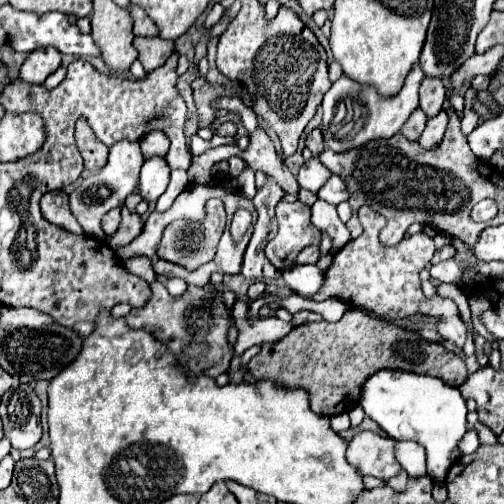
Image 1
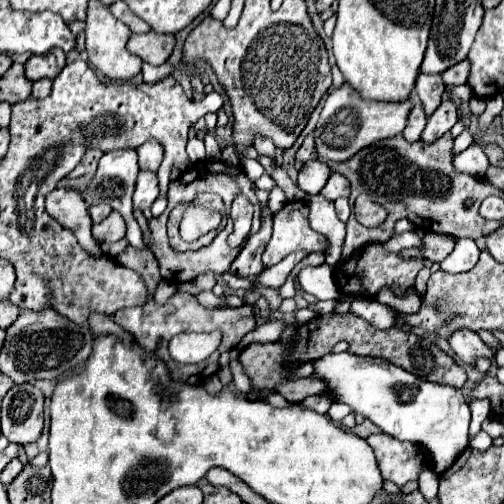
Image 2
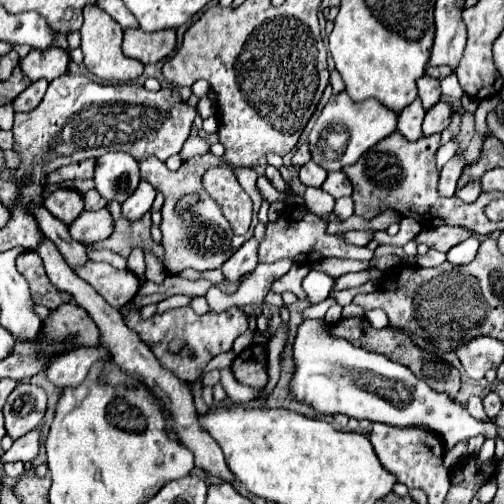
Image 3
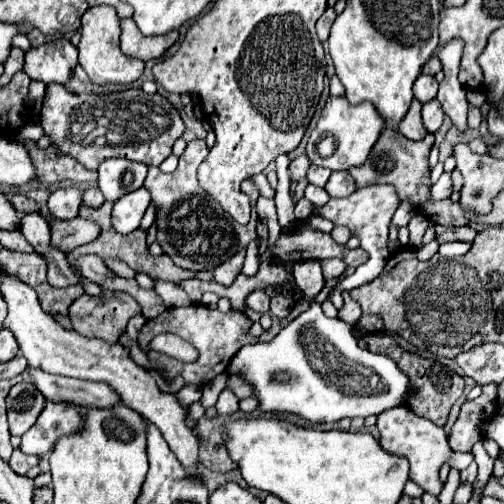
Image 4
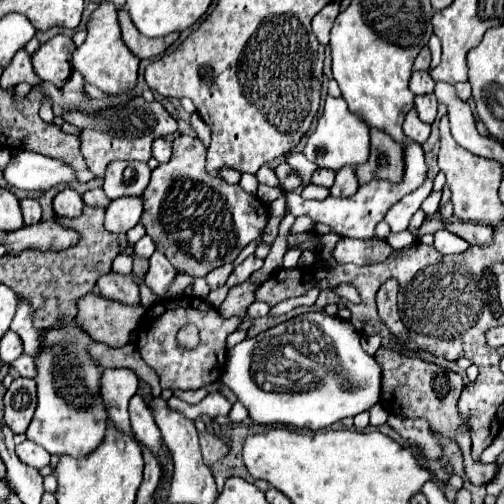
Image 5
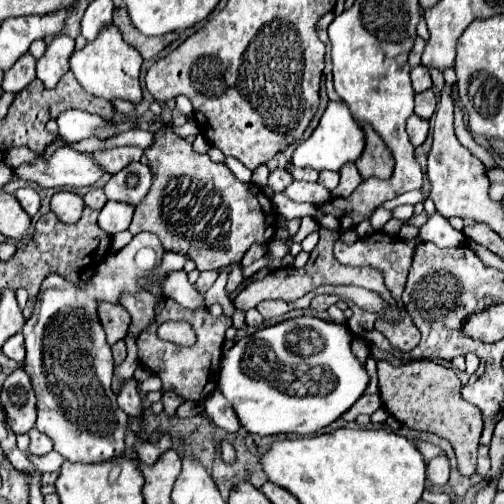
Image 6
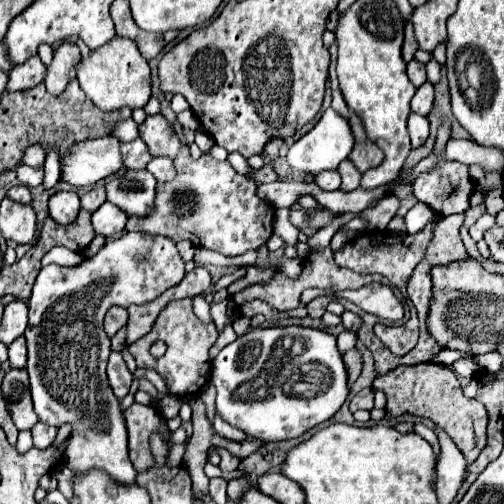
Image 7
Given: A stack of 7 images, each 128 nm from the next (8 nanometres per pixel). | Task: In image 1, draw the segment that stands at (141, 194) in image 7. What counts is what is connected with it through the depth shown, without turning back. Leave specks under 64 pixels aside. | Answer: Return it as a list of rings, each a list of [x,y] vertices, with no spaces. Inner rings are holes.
[[[120,140],[114,146],[110,146],[110,156],[108,156],[108,164],[94,176],[88,176],[86,180],[82,180],[82,184],[70,192],[70,212],[76,216],[78,224],[82,226],[82,230],[88,236],[100,238],[100,220],[106,212],[110,212],[112,208],[124,204],[126,196],[134,190],[134,186],[138,184],[138,174],[140,168],[144,164],[144,156],[140,150],[138,142],[130,142],[130,140]]]

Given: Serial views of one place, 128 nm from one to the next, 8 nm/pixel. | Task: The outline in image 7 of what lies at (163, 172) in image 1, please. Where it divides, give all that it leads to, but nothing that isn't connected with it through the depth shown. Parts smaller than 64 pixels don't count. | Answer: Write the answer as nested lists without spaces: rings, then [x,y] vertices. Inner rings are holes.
[[[104,202],[94,214],[92,214],[92,226],[102,236],[114,236],[124,230],[128,222],[128,214],[120,208],[116,208],[110,202]]]

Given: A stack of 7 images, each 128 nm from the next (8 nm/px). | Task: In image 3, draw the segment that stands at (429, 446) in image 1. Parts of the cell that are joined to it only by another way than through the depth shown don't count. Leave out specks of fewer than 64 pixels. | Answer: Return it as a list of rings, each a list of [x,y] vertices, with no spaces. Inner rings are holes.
[[[324,320],[302,322],[298,332],[296,332],[292,350],[294,350],[296,370],[292,376],[290,394],[300,404],[314,406],[322,414],[342,412],[342,414],[356,418],[356,420],[370,420],[370,422],[380,422],[380,424],[388,424],[388,426],[396,426],[396,428],[424,428],[424,430],[434,432],[442,440],[446,452],[452,450],[458,442],[468,440],[472,436],[478,436],[480,432],[486,434],[486,438],[498,438],[496,436],[498,426],[492,420],[490,422],[474,420],[462,404],[458,404],[448,394],[434,392],[424,380],[416,378],[406,366],[400,366],[382,354],[374,354],[374,352],[368,352],[364,348],[356,348],[346,340],[332,338],[328,332],[328,324]]]

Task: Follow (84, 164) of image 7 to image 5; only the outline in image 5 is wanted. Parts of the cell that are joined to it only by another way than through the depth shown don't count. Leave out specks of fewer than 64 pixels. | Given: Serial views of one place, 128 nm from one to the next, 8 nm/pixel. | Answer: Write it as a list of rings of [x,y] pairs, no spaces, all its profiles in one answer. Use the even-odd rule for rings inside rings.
[[[30,150],[12,152],[8,166],[2,170],[2,176],[14,188],[40,192],[46,192],[56,184],[76,180],[72,168],[60,164],[60,160],[52,160]]]

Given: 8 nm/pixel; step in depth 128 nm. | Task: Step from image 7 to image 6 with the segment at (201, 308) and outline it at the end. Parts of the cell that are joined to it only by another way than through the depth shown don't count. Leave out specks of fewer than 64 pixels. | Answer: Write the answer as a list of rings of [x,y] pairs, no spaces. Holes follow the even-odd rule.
[[[142,232],[124,246],[116,256],[108,254],[102,264],[98,264],[98,274],[90,284],[84,284],[80,290],[74,284],[68,284],[60,276],[48,276],[42,284],[36,310],[32,318],[24,324],[22,334],[26,338],[26,374],[32,380],[36,394],[36,430],[46,434],[54,442],[54,450],[60,452],[68,462],[104,462],[114,456],[120,456],[126,450],[124,432],[128,426],[128,416],[118,408],[116,394],[110,388],[112,382],[112,352],[106,344],[104,330],[96,316],[98,302],[118,302],[122,292],[140,292],[144,290],[138,284],[138,278],[148,278],[162,260],[164,248],[154,234]],[[172,272],[162,282],[162,294],[176,300],[184,308],[204,308],[204,298],[200,292],[196,292],[184,272]]]

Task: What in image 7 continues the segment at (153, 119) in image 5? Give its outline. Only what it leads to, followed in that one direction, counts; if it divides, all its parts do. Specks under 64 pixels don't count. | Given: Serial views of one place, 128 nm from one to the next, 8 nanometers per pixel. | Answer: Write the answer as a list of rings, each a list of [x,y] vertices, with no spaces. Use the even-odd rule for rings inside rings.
[[[140,140],[122,144],[120,152],[122,152],[122,158],[124,158],[124,166],[132,168],[132,170],[142,170],[152,160],[152,156],[148,154],[148,146]]]

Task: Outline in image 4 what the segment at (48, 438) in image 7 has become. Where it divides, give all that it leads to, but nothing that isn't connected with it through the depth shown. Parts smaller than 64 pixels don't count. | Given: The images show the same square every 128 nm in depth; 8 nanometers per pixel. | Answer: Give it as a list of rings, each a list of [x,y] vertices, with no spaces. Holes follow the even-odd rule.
[[[18,448],[12,452],[12,458],[10,458],[10,462],[8,462],[8,466],[16,472],[16,474],[26,474],[32,466],[36,466],[38,464],[38,458],[36,456],[24,456]]]

